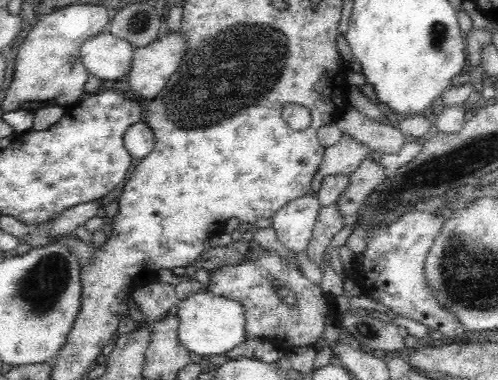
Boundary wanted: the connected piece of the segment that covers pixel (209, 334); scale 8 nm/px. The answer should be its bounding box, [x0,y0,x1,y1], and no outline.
[178,291,248,356]

